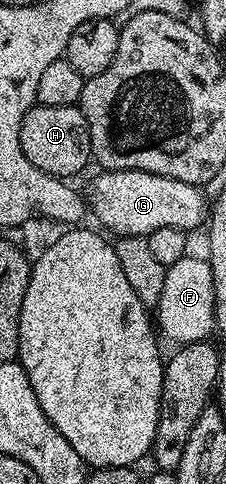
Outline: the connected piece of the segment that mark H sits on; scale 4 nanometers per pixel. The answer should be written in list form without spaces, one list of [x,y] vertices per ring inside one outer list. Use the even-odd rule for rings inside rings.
[[[78,105],[65,108],[30,106],[21,120],[21,152],[41,172],[52,174],[55,178],[70,179],[70,174],[79,174],[92,161],[91,141],[87,121]]]

